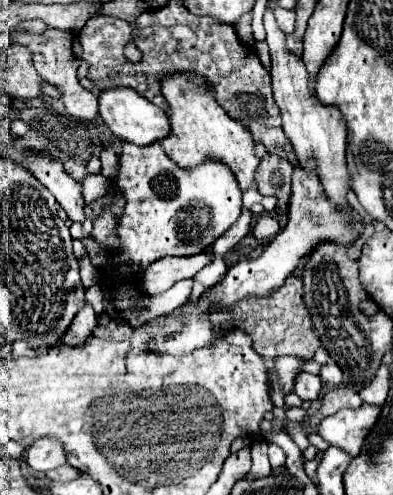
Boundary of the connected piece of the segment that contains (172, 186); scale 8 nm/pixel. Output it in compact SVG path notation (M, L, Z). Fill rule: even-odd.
M159 142L149 146L123 144L113 190L105 196L107 206L103 214L93 222L93 236L107 250L107 266L101 272L115 274L111 276L115 292L137 288L137 278L163 256L193 256L203 252L241 214L241 188L227 164L207 158L199 166L185 170L167 158ZM113 190L119 190L127 200L121 216L111 214ZM125 258L131 260L129 272L127 276L119 276L117 262Z

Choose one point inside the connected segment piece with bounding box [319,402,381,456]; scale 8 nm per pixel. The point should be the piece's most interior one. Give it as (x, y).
(347, 429)

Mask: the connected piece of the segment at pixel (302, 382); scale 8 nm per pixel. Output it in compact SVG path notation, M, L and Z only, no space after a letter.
M301 372L295 382L295 394L301 400L317 400L321 396L321 380L309 372Z

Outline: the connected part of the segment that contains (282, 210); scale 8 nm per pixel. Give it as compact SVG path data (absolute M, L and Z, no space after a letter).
M269 154L261 160L257 174L255 174L257 192L261 196L275 196L277 198L275 212L281 216L285 216L287 208L289 208L291 172L293 172L293 166L289 160Z

